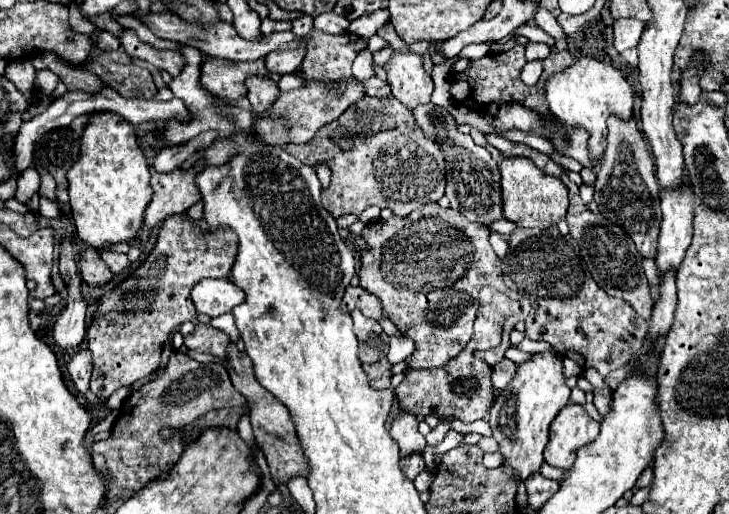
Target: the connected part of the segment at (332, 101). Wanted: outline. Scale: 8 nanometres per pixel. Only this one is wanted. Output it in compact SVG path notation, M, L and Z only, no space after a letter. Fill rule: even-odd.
M355 76L351 78L341 78L341 80L335 80L335 82L311 82L311 80L305 80L305 84L297 90L291 90L291 92L283 92L275 104L271 106L271 116L289 116L289 122L275 122L275 120L263 120L259 118L255 122L255 132L257 136L265 142L265 144L271 144L271 146L285 146L285 144L303 144L303 142L309 142L315 132L337 120L353 102L361 100L363 98L363 82L357 80Z

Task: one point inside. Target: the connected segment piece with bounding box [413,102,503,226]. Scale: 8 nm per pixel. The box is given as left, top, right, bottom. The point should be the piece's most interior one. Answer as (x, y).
(473, 188)

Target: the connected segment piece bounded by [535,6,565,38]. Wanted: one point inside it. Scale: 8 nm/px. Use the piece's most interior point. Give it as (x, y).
(544, 20)

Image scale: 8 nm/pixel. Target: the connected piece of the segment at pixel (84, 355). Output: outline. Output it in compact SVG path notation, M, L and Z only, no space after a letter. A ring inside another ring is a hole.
M87 350L75 354L75 358L67 364L67 372L79 394L85 394L89 390L89 378L91 378L91 354Z

